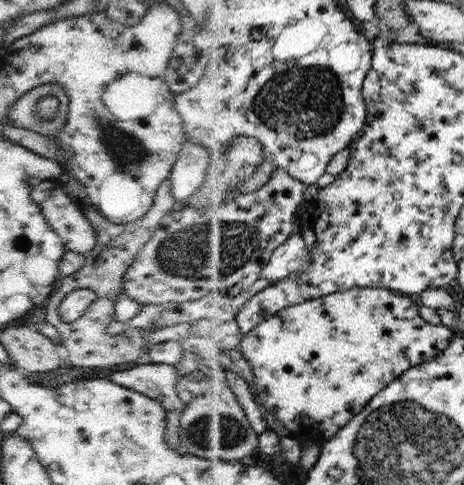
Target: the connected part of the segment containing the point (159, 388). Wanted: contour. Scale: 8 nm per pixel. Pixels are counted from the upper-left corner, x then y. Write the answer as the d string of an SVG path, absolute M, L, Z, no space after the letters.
M145 360L137 363L130 369L122 370L122 372L114 372L110 378L112 378L111 381L116 384L125 386L129 389L134 389L135 391L141 392L142 394L157 400L160 404L163 404L163 407L168 414L166 429L167 443L170 445L170 448L179 452L180 437L178 429L182 411L185 409L186 398L178 389L177 382L180 377L176 371L176 365L158 364Z

